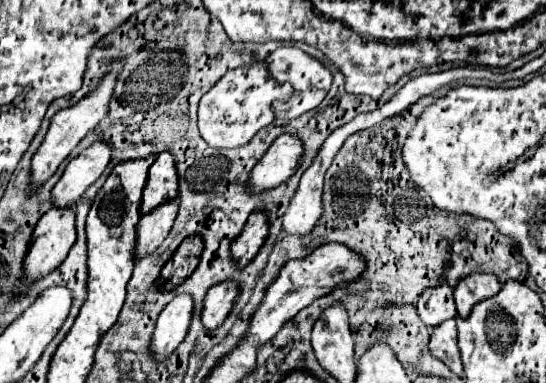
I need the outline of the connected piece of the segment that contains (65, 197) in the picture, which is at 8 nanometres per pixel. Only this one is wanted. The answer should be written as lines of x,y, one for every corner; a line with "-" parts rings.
95,141
95,145
81,151
75,159
67,163
63,177
53,187
53,205
61,209
73,209
75,201
91,183
95,183
101,177
109,161
111,145
107,141

